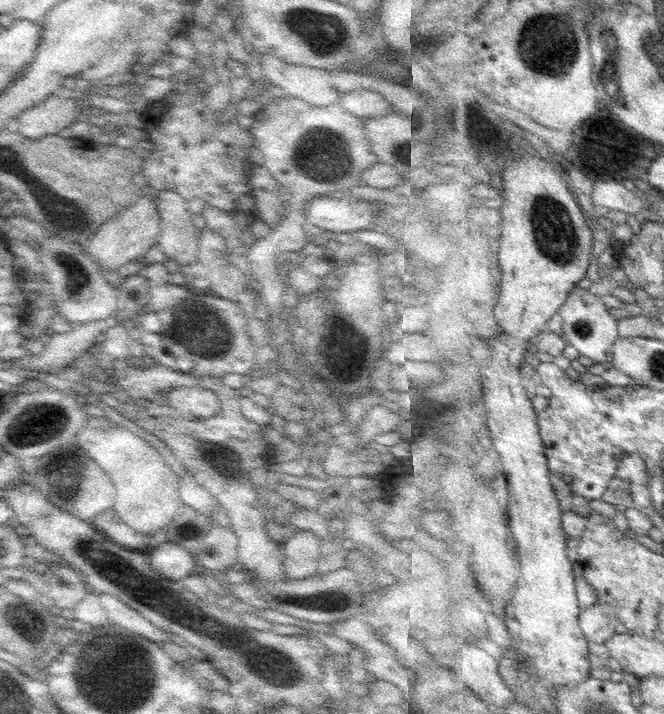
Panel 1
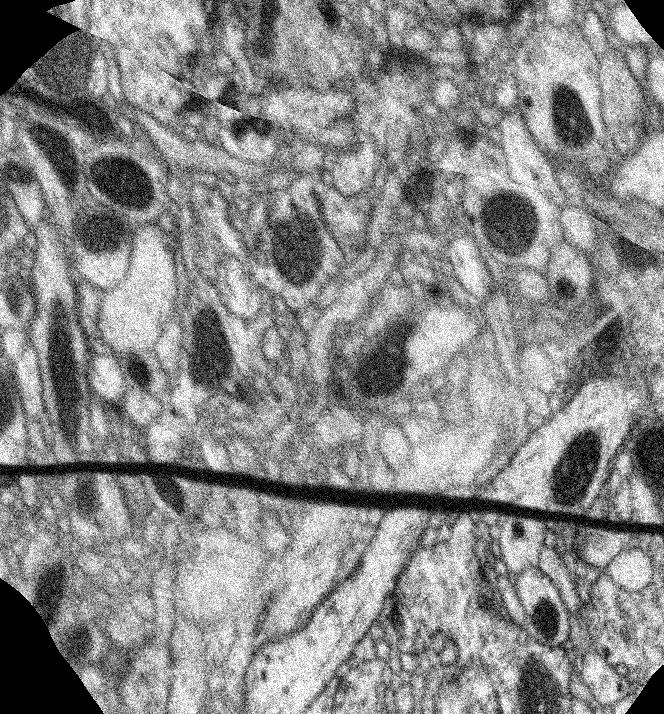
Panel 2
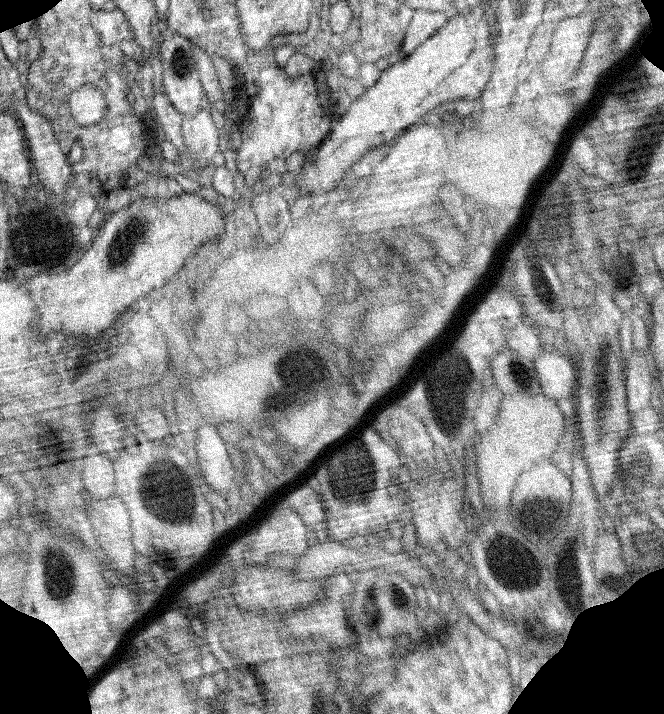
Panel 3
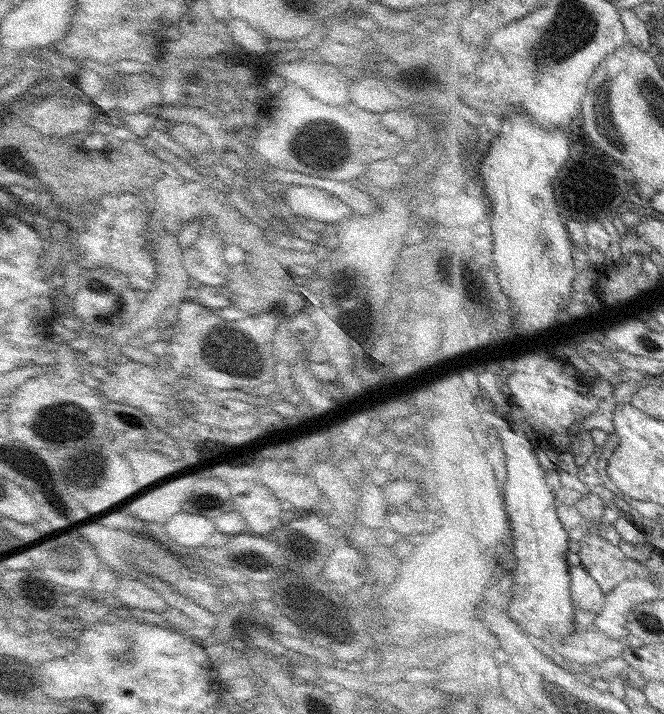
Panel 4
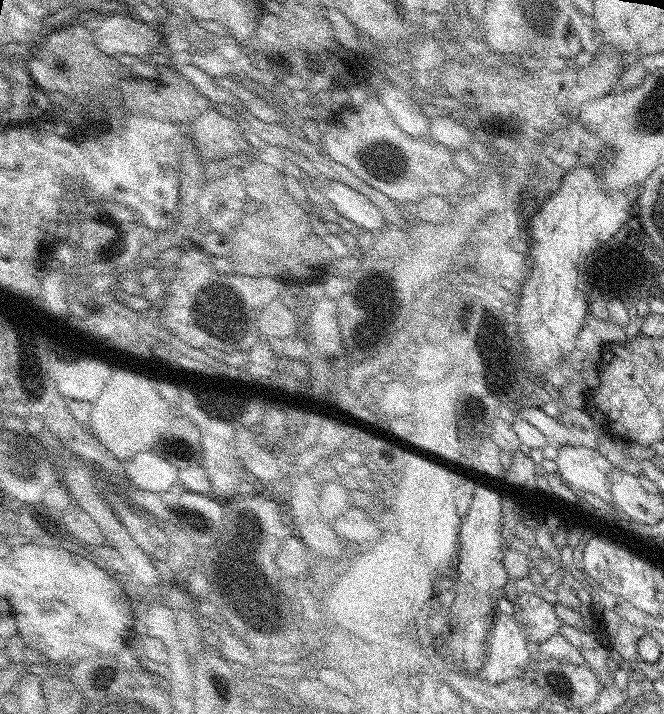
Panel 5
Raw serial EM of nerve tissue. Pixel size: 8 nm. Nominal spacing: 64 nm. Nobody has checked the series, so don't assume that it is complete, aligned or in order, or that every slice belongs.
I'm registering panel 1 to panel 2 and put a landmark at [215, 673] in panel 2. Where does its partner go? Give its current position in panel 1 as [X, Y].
[490, 649]

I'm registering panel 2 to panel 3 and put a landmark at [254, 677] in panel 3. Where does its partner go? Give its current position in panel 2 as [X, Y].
[331, 15]

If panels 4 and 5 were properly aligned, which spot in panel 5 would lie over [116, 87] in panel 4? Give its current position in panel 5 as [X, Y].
[204, 45]

